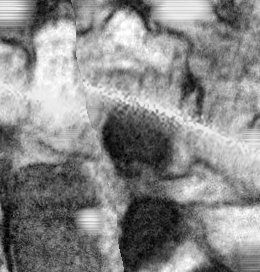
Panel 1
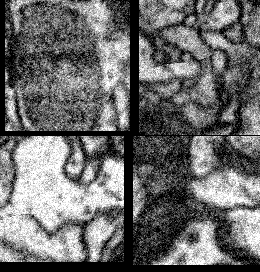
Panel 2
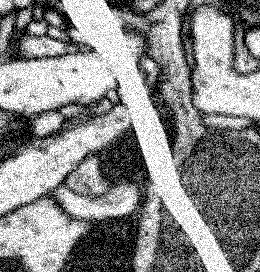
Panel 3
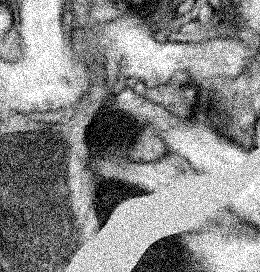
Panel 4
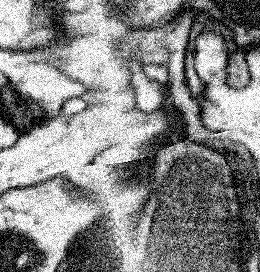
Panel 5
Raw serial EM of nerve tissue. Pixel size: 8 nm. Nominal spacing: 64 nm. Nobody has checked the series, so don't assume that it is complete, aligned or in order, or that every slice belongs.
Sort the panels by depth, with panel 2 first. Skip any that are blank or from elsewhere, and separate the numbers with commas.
2, 1, 4, 3, 5

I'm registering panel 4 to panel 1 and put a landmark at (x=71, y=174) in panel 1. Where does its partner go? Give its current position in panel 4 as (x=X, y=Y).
(x=45, y=139)

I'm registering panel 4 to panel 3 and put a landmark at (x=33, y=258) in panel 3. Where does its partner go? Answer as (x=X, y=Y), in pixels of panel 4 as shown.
(x=228, y=271)

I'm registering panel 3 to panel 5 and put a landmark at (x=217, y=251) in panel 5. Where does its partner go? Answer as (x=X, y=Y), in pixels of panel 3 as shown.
(x=239, y=234)

